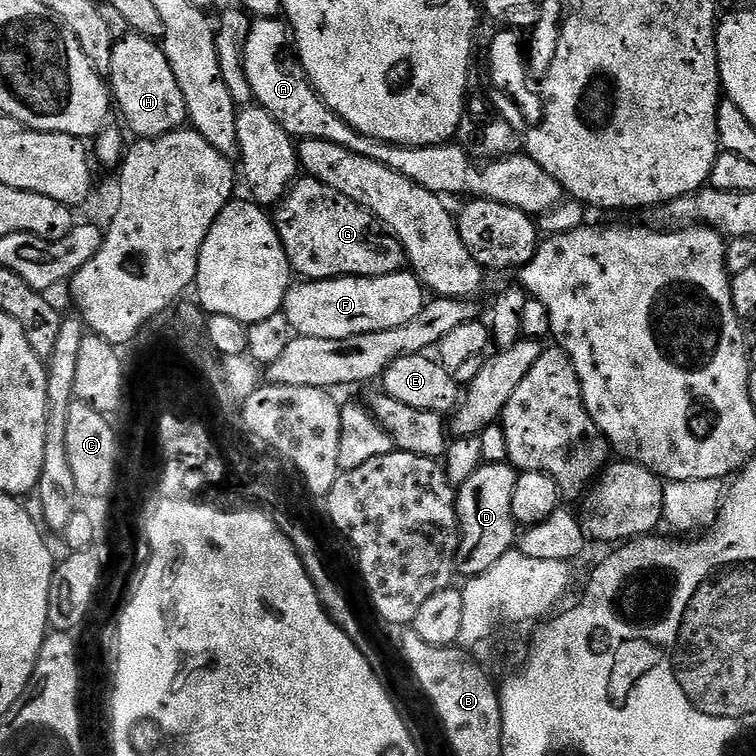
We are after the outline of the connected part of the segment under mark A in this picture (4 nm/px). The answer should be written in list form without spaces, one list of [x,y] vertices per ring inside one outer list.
[[[260,18],[253,23],[246,38],[244,69],[246,78],[250,78],[250,90],[254,90],[256,95],[255,103],[265,108],[297,141],[334,142],[356,156],[374,158],[374,162],[390,166],[390,170],[402,174],[402,178],[410,178],[410,182],[418,182],[418,186],[444,198],[464,196],[463,198],[497,200],[527,212],[533,218],[561,203],[560,184],[554,182],[554,178],[550,178],[550,174],[546,174],[546,170],[542,170],[542,166],[538,166],[538,162],[526,154],[506,156],[503,160],[483,164],[469,156],[456,142],[435,144],[429,148],[411,148],[405,144],[386,144],[382,140],[361,136],[342,118],[338,118],[338,114],[334,114],[334,110],[330,110],[313,90],[312,83],[300,64],[300,57],[294,51],[290,29],[283,19]]]

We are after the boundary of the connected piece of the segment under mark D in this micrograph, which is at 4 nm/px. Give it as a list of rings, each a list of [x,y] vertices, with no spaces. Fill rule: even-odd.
[[[481,464],[464,484],[459,485],[456,494],[456,516],[460,520],[454,568],[461,577],[477,576],[502,554],[513,551],[518,540],[518,525],[514,516],[514,486],[517,469],[511,464]]]

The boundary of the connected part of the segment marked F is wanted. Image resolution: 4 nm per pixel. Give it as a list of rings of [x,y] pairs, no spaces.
[[[401,270],[385,276],[301,279],[289,287],[282,313],[297,336],[341,340],[358,334],[374,334],[374,330],[394,330],[394,326],[406,326],[406,322],[414,322],[414,318],[418,318],[425,303],[426,289],[415,272]]]

